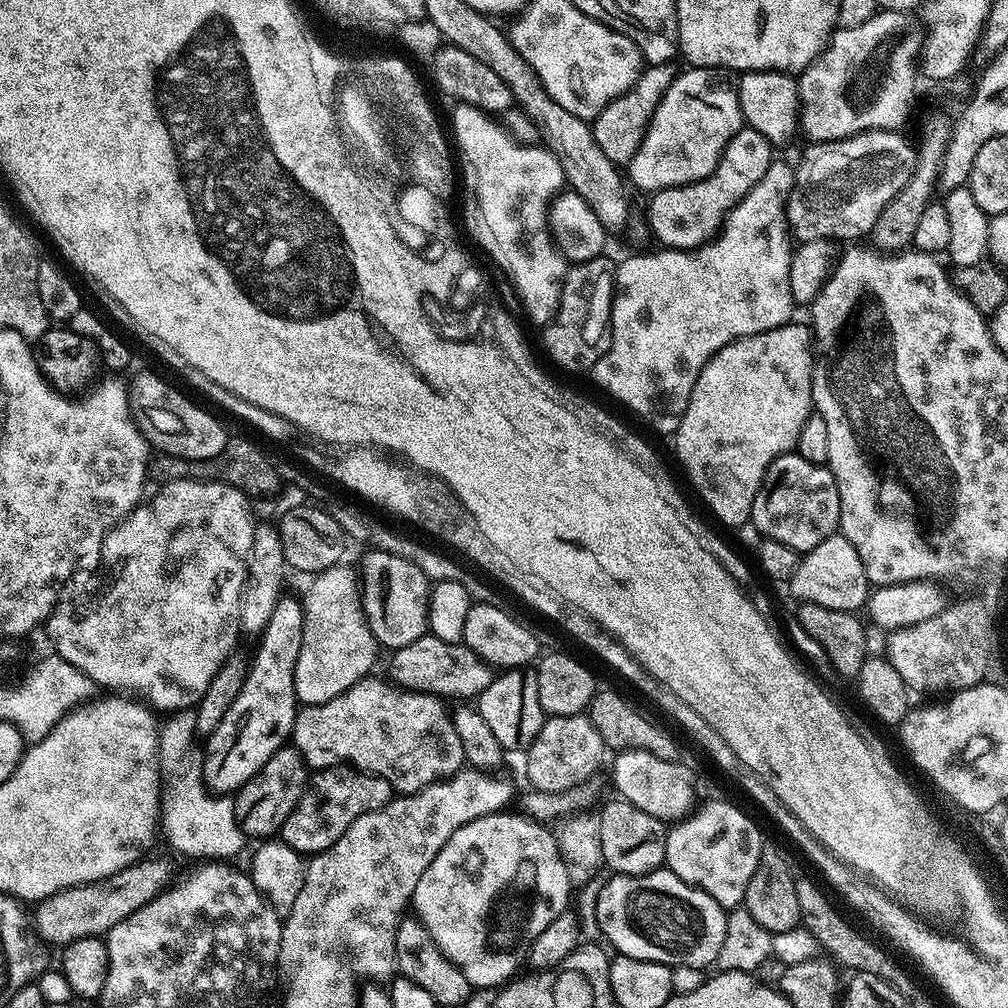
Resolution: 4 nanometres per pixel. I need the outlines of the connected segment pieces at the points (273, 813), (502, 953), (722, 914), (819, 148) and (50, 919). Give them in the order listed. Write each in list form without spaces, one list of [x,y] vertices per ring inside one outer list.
[[[285,746],[278,749],[270,762],[266,762],[266,766],[262,766],[262,770],[258,770],[258,774],[254,774],[254,778],[250,778],[250,782],[246,782],[235,793],[236,818],[245,837],[275,837],[286,818],[290,818],[290,814],[298,806],[309,779],[310,769],[296,747]]]
[[[492,812],[454,830],[446,846],[438,850],[434,862],[426,866],[426,874],[418,878],[412,895],[415,919],[424,923],[442,954],[466,974],[476,990],[496,990],[509,983],[517,975],[516,967],[525,963],[526,953],[538,934],[569,907],[570,883],[553,829],[535,819],[510,813]]]
[[[664,866],[644,876],[612,874],[609,877],[596,896],[596,924],[601,934],[617,948],[615,951],[619,955],[667,964],[672,968],[694,966],[707,969],[715,965],[718,950],[722,950],[722,938],[726,938],[728,912],[721,904],[714,902],[710,894],[701,888],[691,888]]]
[[[879,128],[873,132],[859,132],[853,136],[847,136],[841,140],[828,140],[824,144],[815,142],[809,143],[808,149],[804,152],[804,157],[801,158],[800,164],[795,165],[796,181],[792,187],[792,192],[788,196],[788,207],[786,209],[786,221],[788,231],[793,237],[797,236],[797,241],[800,244],[814,242],[815,240],[826,240],[829,242],[837,242],[836,240],[848,240],[844,242],[856,242],[859,236],[867,237],[872,231],[874,222],[878,222],[878,214],[882,214],[882,210],[886,206],[886,202],[890,202],[890,198],[894,198],[894,194],[898,194],[898,190],[902,190],[902,186],[906,186],[906,182],[910,182],[910,174],[916,165],[916,148],[913,145],[908,145],[906,141],[900,137],[901,133],[896,130],[887,128]]]
[[[141,858],[118,874],[102,878],[98,882],[79,884],[48,896],[35,905],[36,913],[30,920],[36,923],[36,932],[48,944],[63,946],[78,942],[78,938],[103,937],[118,926],[130,914],[142,910],[158,893],[169,887],[168,864],[164,860]]]

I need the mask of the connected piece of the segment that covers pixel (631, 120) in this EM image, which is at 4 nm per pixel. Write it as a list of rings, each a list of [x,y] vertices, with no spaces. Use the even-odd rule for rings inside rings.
[[[672,62],[648,64],[641,71],[634,86],[630,86],[630,90],[626,90],[626,94],[614,98],[610,102],[610,106],[606,106],[606,110],[599,112],[595,120],[591,121],[594,142],[613,164],[626,166],[634,158],[634,154],[646,134],[648,124],[652,121],[654,110],[658,110],[658,102],[662,102],[666,90],[670,90],[670,86],[676,80],[678,75],[676,66]]]

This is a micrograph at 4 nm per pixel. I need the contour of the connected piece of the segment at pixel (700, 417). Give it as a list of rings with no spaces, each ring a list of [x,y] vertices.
[[[789,322],[762,334],[743,336],[722,346],[704,363],[686,410],[674,433],[676,456],[690,483],[696,487],[704,504],[732,530],[738,530],[752,518],[754,498],[768,467],[780,456],[795,449],[798,434],[813,413],[812,337],[807,323]]]

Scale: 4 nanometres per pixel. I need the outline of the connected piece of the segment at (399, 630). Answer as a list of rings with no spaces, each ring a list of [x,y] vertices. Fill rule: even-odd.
[[[375,550],[365,551],[358,568],[362,585],[362,609],[368,629],[374,634],[377,645],[395,650],[410,646],[418,637],[428,632],[428,593],[430,581],[422,570],[404,558]]]

